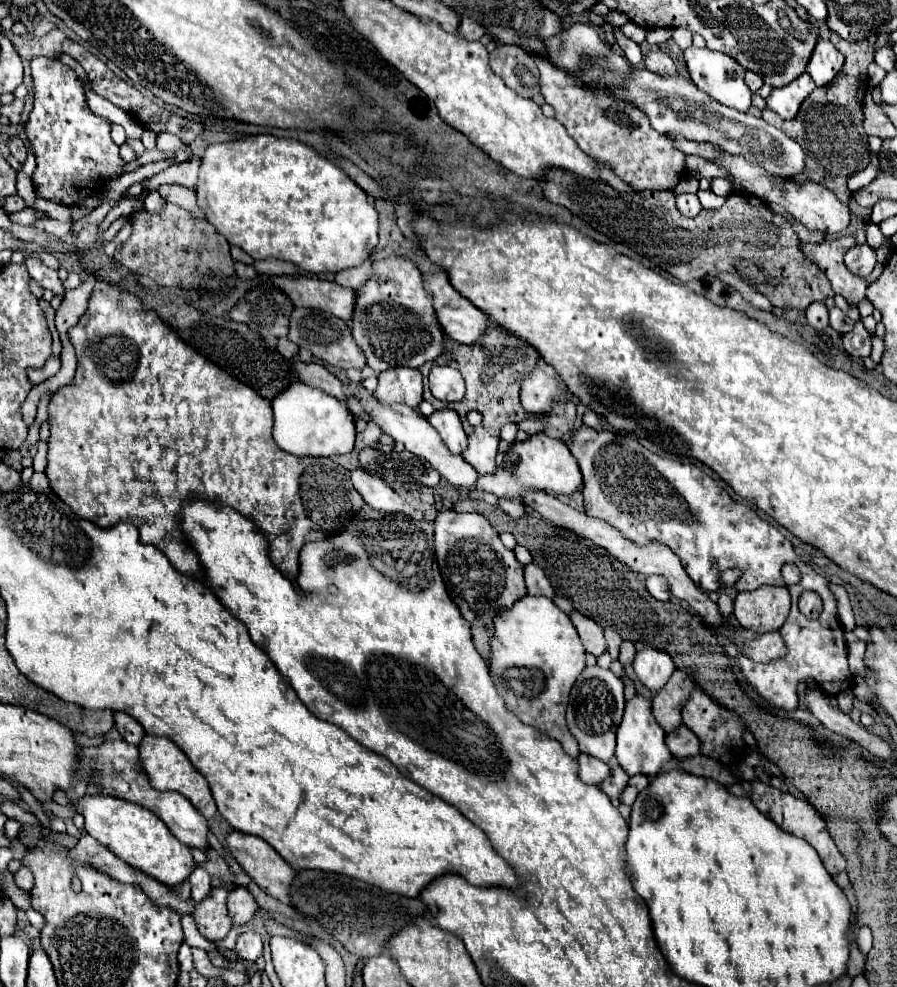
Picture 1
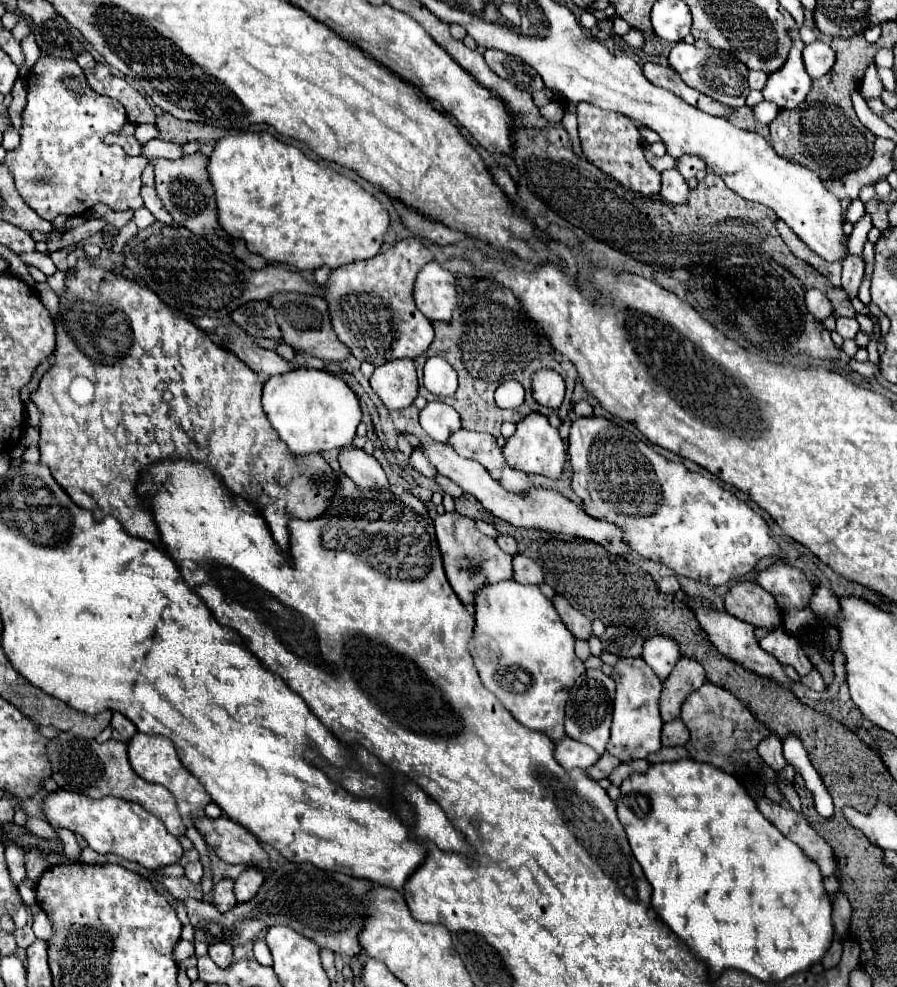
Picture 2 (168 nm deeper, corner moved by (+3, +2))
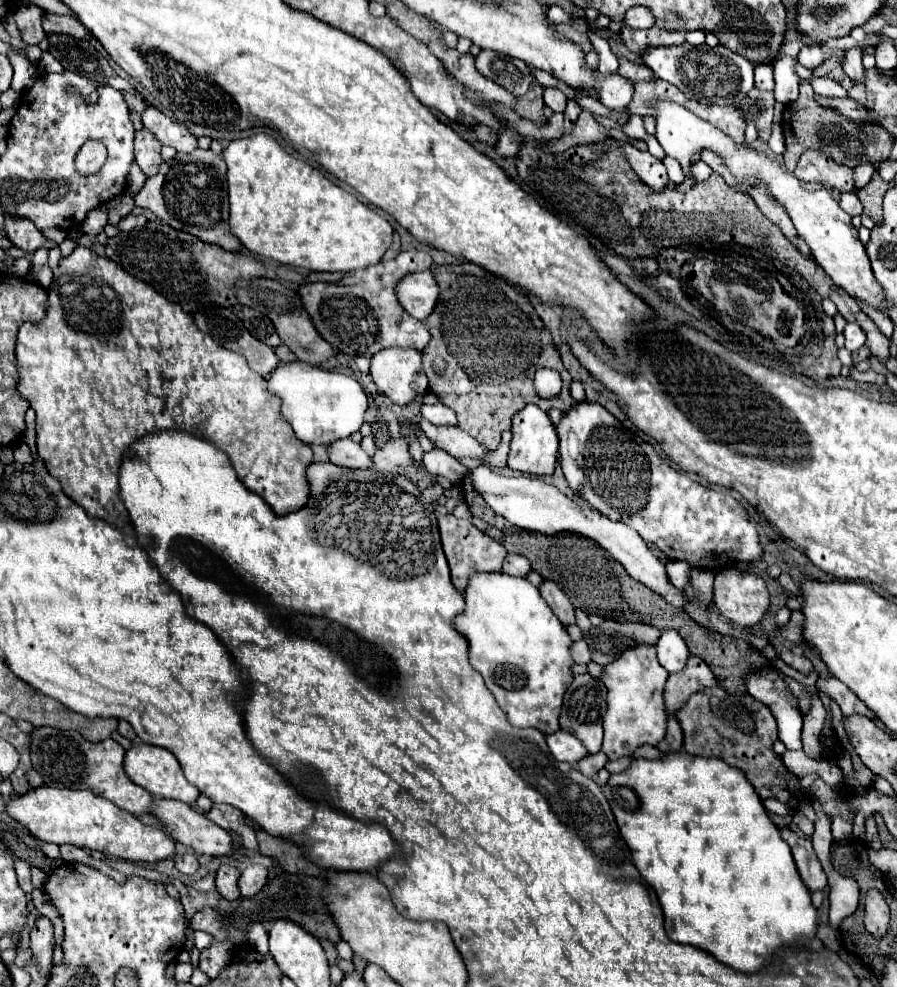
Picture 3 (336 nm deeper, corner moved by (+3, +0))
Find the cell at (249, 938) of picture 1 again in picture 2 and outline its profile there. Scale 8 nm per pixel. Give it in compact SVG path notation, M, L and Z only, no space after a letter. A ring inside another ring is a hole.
M215 942L209 946L209 958L219 968L229 968L233 962L233 948L227 942Z

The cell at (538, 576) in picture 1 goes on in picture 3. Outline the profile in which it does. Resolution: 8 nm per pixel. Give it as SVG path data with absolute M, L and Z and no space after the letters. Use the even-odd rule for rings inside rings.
M507 554L505 562L503 562L503 572L511 574L511 576L527 576L531 572L531 564L525 556L519 554Z

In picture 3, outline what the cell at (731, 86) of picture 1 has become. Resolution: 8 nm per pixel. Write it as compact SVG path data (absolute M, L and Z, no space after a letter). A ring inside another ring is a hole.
M681 44L681 46L671 46L671 48L649 48L643 56L645 66L653 70L653 74L661 80L669 80L681 92L693 100L701 100L705 104L725 104L725 106L735 106L739 104L749 90L753 88L753 64L745 60L743 56L731 52L725 46L691 46L691 44Z

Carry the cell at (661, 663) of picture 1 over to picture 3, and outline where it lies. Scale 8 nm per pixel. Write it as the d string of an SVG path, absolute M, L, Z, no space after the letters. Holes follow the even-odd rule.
M665 630L661 634L661 638L657 640L655 644L657 648L657 658L659 658L659 664L669 672L677 672L685 666L687 658L689 658L689 650L687 650L687 644L683 642L683 638L675 632L675 630Z

